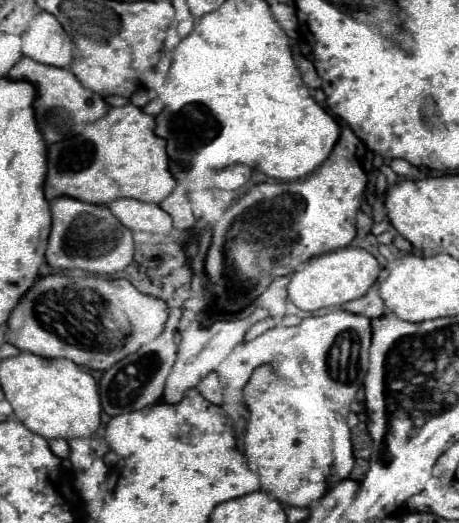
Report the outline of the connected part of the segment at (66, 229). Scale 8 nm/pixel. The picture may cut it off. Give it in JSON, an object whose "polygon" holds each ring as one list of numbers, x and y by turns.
{"polygon":[[55,198,49,202,53,218,45,250,45,262,55,268,81,268,97,274,113,274,133,260,131,232,109,212,109,208,91,206,73,198]]}

